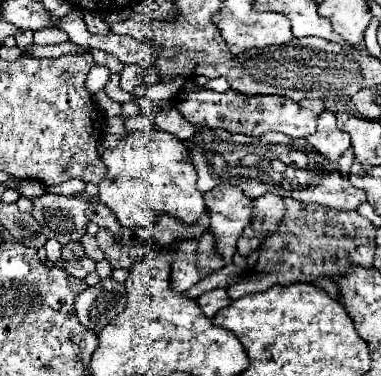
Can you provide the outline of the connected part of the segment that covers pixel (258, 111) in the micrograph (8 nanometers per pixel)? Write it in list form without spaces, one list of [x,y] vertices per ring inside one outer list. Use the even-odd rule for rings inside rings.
[[[202,88],[192,90],[182,96],[172,98],[174,108],[194,126],[206,128],[222,128],[232,134],[246,134],[246,136],[262,136],[266,132],[282,132],[292,138],[306,138],[316,132],[316,122],[320,112],[324,110],[322,100],[300,100],[292,102],[290,98],[278,95],[252,95],[240,94],[232,89],[226,92],[216,92]]]

